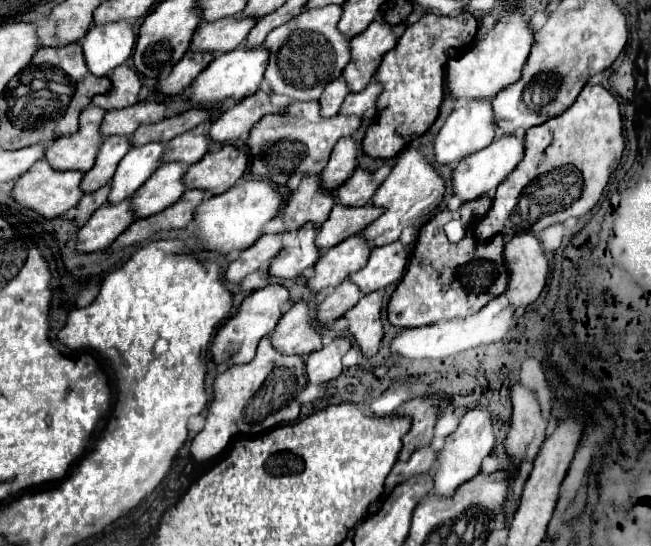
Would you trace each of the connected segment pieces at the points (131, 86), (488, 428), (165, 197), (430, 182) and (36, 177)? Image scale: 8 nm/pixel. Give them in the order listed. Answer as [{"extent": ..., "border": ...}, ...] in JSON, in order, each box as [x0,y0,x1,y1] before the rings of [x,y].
[{"extent":[94,64,140,110],"border":[[[128,64],[118,66],[112,76],[112,88],[104,94],[94,96],[94,106],[100,106],[104,110],[110,108],[126,108],[134,102],[138,102],[138,92],[140,92],[140,76],[136,70],[132,70]]]},{"extent":[434,408,494,496],"border":[[[474,408],[464,414],[460,420],[460,426],[446,438],[444,448],[438,456],[438,470],[434,474],[434,490],[440,496],[450,496],[460,484],[474,478],[480,472],[482,460],[492,452],[494,448],[494,428],[492,418],[486,408]]]},{"extent":[132,162,186,218],"border":[[[166,162],[142,188],[132,196],[132,208],[136,218],[146,218],[166,210],[170,204],[182,198],[186,192],[184,182],[186,166],[182,162]]]},{"extent":[362,148,446,246],"border":[[[406,148],[398,156],[398,162],[392,168],[390,176],[382,182],[382,186],[376,190],[376,194],[370,200],[370,204],[374,206],[384,206],[386,212],[378,220],[374,220],[370,226],[366,226],[362,234],[372,246],[384,246],[398,240],[406,226],[428,216],[442,202],[444,192],[446,192],[446,182],[440,176],[440,172],[426,160],[426,156],[422,156],[418,148]]]},{"extent":[12,160,84,218],"border":[[[40,160],[38,164],[34,164],[26,174],[22,174],[16,180],[16,186],[12,190],[12,196],[24,204],[26,208],[36,210],[38,214],[46,216],[46,218],[58,218],[64,212],[72,210],[78,206],[78,200],[84,196],[82,188],[80,188],[80,180],[82,180],[84,172],[78,170],[66,170],[66,172],[58,172],[54,168],[50,168],[50,164],[46,164],[46,160]]]}]

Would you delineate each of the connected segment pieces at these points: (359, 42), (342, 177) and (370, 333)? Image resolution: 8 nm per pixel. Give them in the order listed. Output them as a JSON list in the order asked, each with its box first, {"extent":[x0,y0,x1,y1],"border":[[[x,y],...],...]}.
[{"extent":[342,20,396,92],"border":[[[374,20],[364,32],[350,40],[352,70],[344,70],[342,76],[350,84],[352,92],[360,92],[374,78],[384,54],[396,46],[392,26],[384,20]]]},{"extent":[322,136,358,190],"border":[[[350,136],[342,138],[334,146],[334,152],[326,168],[322,170],[322,186],[326,186],[328,190],[342,186],[356,170],[356,158],[358,158],[358,142]]]},{"extent":[346,292,382,356],"border":[[[370,292],[366,294],[354,308],[346,312],[350,322],[350,332],[356,338],[364,356],[374,356],[382,342],[382,294]]]}]

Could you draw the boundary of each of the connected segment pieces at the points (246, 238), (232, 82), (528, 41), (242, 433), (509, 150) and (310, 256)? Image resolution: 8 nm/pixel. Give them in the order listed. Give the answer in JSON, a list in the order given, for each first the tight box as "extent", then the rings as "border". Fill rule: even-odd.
[{"extent":[196,180,284,254],"border":[[[244,180],[232,186],[228,192],[212,196],[210,200],[202,202],[196,208],[196,222],[198,222],[198,238],[200,246],[206,250],[214,250],[218,254],[232,254],[250,248],[260,236],[262,228],[268,220],[280,214],[284,208],[284,196],[274,188],[268,180]]]},{"extent":[192,46,270,104],"border":[[[240,46],[236,50],[216,56],[208,64],[208,68],[198,76],[198,80],[194,80],[192,102],[194,104],[214,104],[214,102],[222,102],[226,98],[240,100],[248,94],[254,94],[260,88],[260,82],[264,78],[264,70],[268,66],[268,56],[270,56],[270,52],[264,46],[258,46],[258,48]]]},{"extent":[448,8,534,98],"border":[[[512,8],[502,14],[498,24],[486,34],[484,40],[464,50],[448,64],[448,88],[454,98],[494,98],[502,88],[520,78],[522,66],[532,50],[534,30],[530,28],[530,14],[522,8]]]},{"extent":[190,336,306,462],"border":[[[264,336],[252,362],[232,366],[216,376],[206,426],[196,434],[190,446],[192,458],[198,462],[212,460],[236,438],[256,438],[284,422],[294,422],[300,414],[300,404],[294,398],[302,388],[306,388],[306,384],[304,356],[282,354],[272,346],[272,338]]]},{"extent":[454,134,524,202],"border":[[[506,134],[498,140],[494,140],[484,150],[478,150],[476,154],[470,154],[462,158],[454,170],[454,194],[458,194],[464,202],[480,198],[482,194],[494,192],[494,188],[514,170],[514,166],[522,160],[524,152],[524,140],[516,134]]]},{"extent":[270,224,322,278],"border":[[[304,224],[298,230],[298,244],[292,248],[284,248],[270,264],[270,274],[278,278],[296,278],[304,274],[306,268],[312,268],[322,250],[316,246],[314,238],[318,234],[316,224]]]}]

